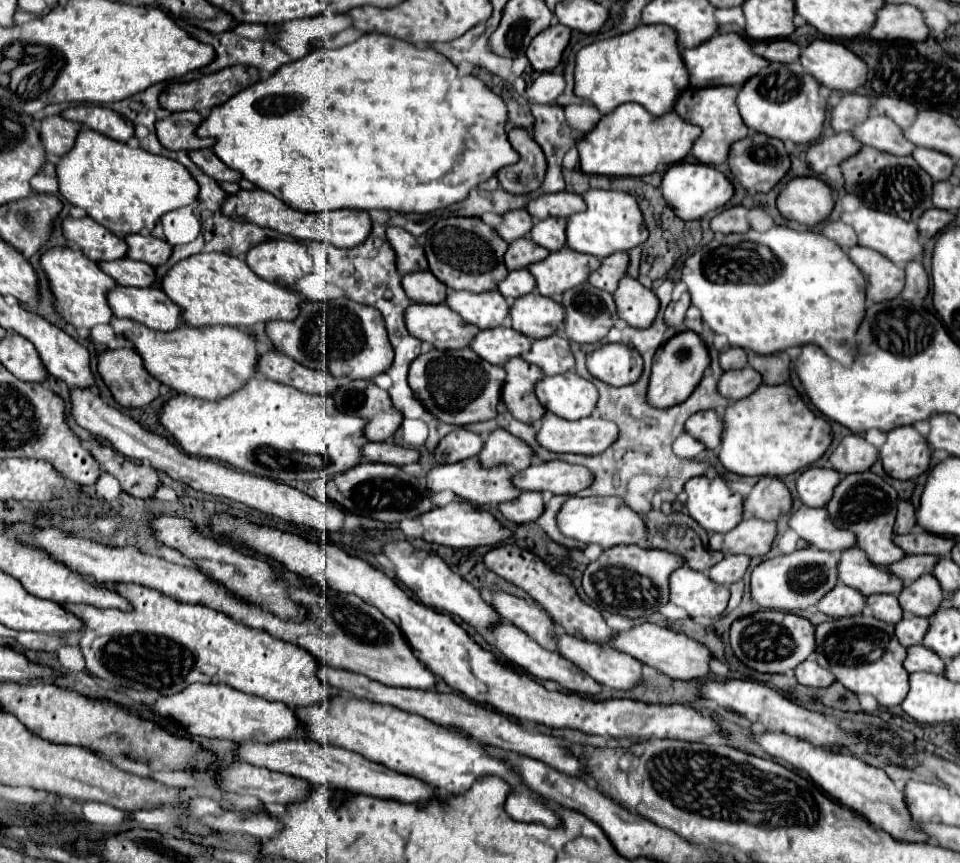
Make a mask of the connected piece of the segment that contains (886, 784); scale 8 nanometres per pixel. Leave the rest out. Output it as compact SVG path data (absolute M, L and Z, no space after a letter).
M754 731L752 741L760 745L768 755L790 763L792 767L808 773L814 783L818 783L828 795L838 799L848 809L864 815L870 823L880 823L880 827L902 841L926 841L926 835L912 825L912 817L904 803L902 789L878 767L872 767L852 755L834 753L824 747L816 747L806 739L792 737L782 731Z

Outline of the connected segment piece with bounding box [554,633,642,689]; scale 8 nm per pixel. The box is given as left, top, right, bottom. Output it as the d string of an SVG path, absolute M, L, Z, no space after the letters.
M562 633L562 635L556 635L556 647L558 647L558 653L564 655L566 659L570 659L572 663L576 663L576 667L580 667L582 671L586 671L594 681L598 681L600 685L606 685L606 687L612 687L612 689L632 689L640 683L642 679L642 663L636 661L634 657L626 655L626 653L620 653L616 651L614 647L610 647L608 643L606 645L600 645L600 643L588 643L586 639L578 639L574 635L568 635L568 633Z

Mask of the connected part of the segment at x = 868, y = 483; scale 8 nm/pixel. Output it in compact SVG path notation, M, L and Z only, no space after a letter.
M862 471L850 473L840 479L832 499L826 503L826 511L836 527L852 531L856 535L856 547L860 547L866 553L868 561L886 567L906 555L900 547L892 543L896 501L898 501L896 491L882 477L874 475L872 471Z

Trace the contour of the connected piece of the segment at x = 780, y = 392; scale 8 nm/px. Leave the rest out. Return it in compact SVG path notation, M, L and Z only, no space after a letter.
M760 385L752 395L728 405L722 421L724 431L718 459L726 471L736 475L784 477L812 465L832 443L830 423L810 411L790 385Z

